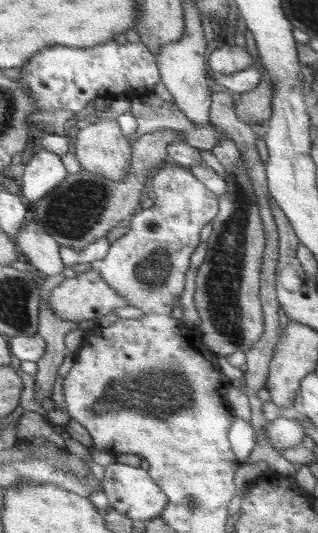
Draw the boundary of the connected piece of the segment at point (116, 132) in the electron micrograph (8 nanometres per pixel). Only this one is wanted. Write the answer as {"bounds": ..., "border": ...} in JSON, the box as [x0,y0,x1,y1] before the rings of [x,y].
{"bounds":[72,119,133,182],"border":[[[98,119],[84,128],[80,128],[72,149],[83,169],[104,176],[113,182],[124,179],[131,166],[133,148],[121,132],[121,127],[116,119]]]}

